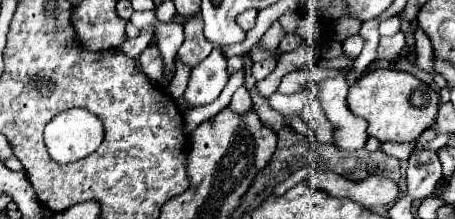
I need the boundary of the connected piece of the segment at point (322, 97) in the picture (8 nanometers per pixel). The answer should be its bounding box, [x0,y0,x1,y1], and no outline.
[319,73,369,151]

